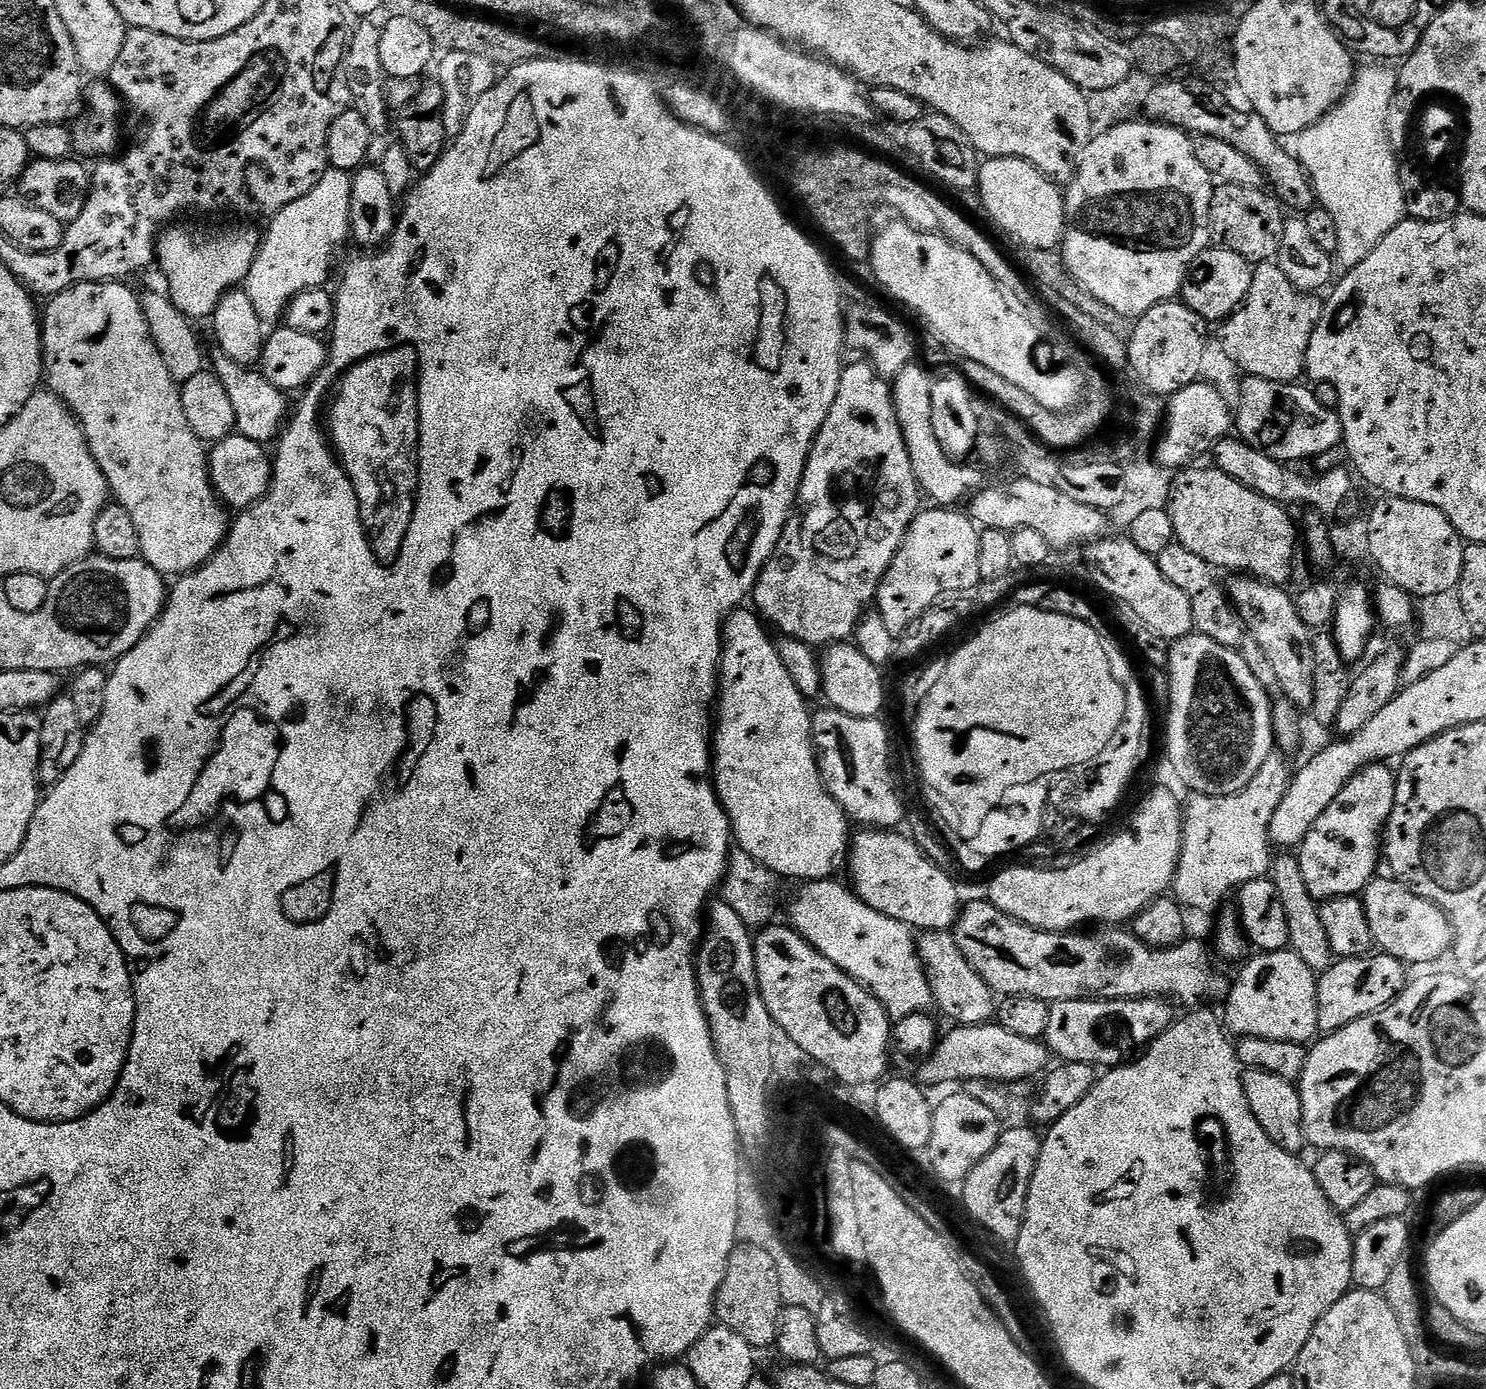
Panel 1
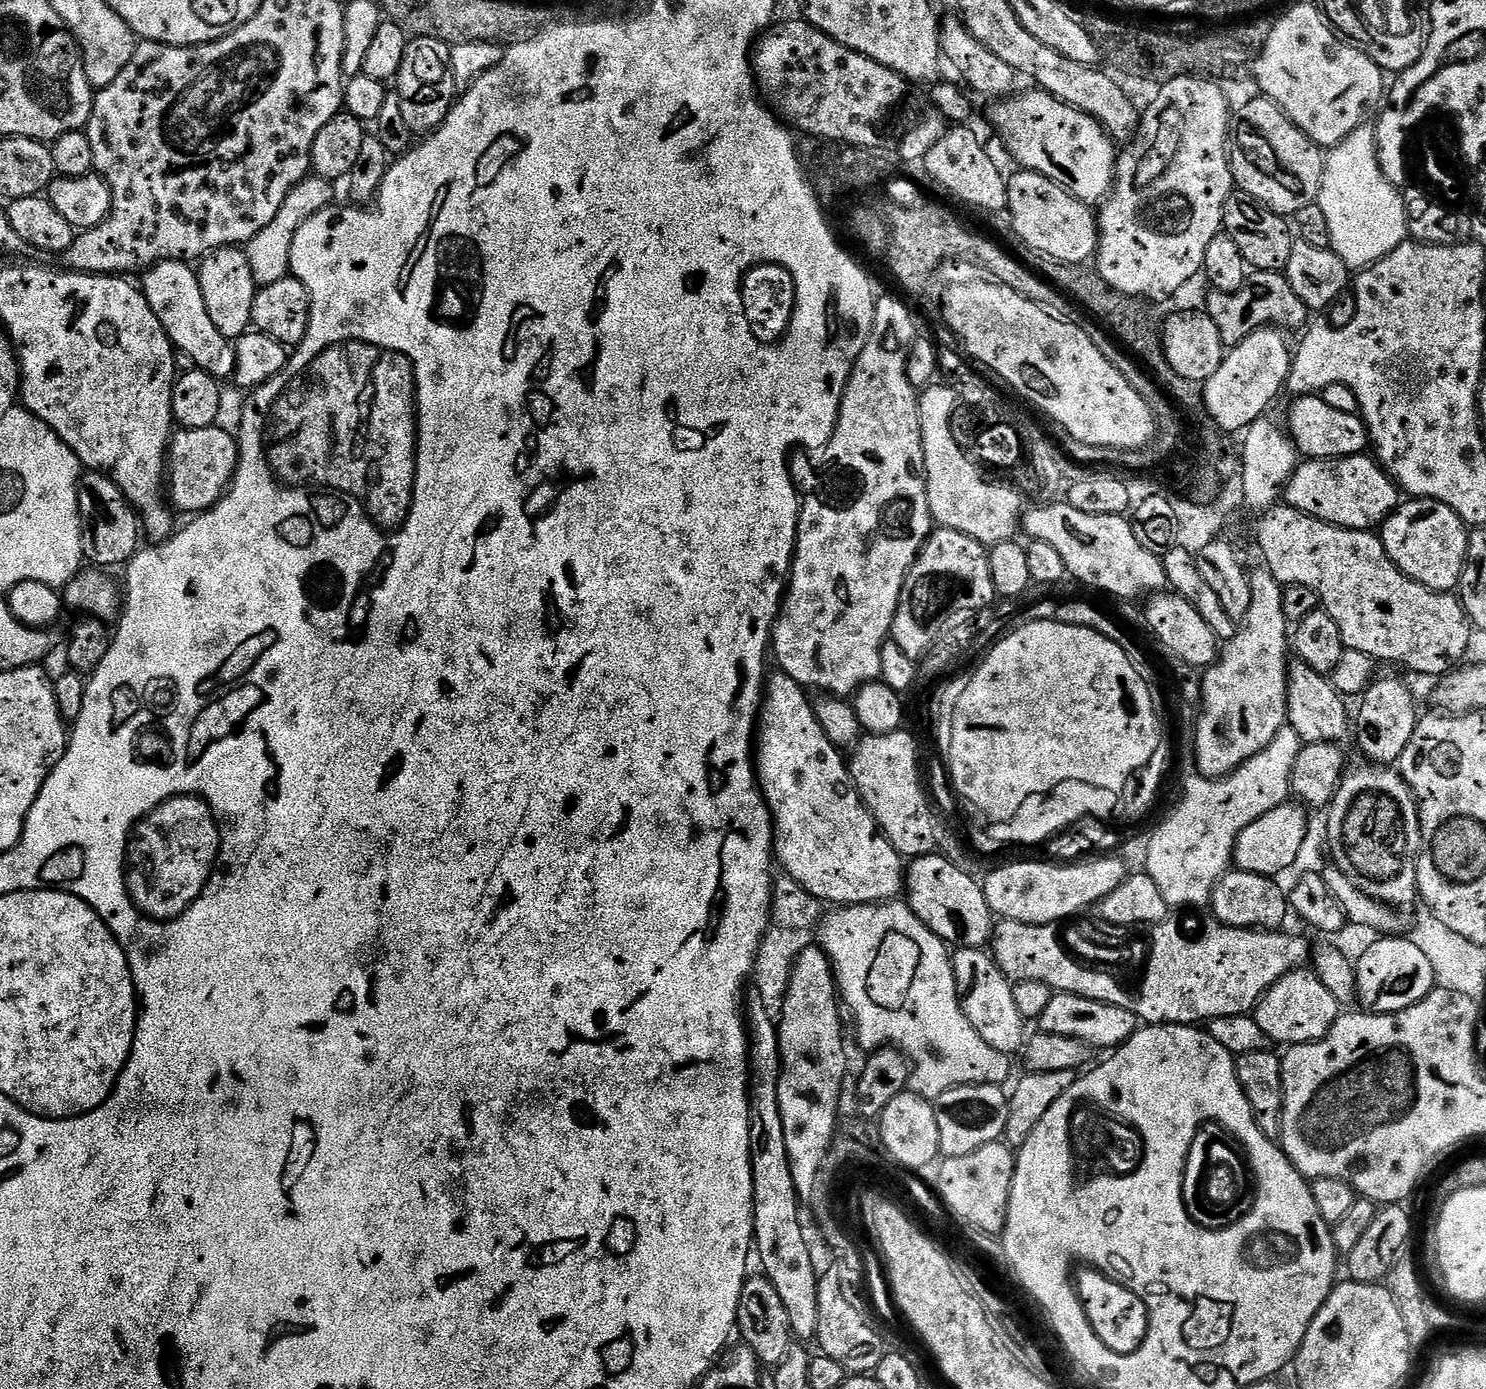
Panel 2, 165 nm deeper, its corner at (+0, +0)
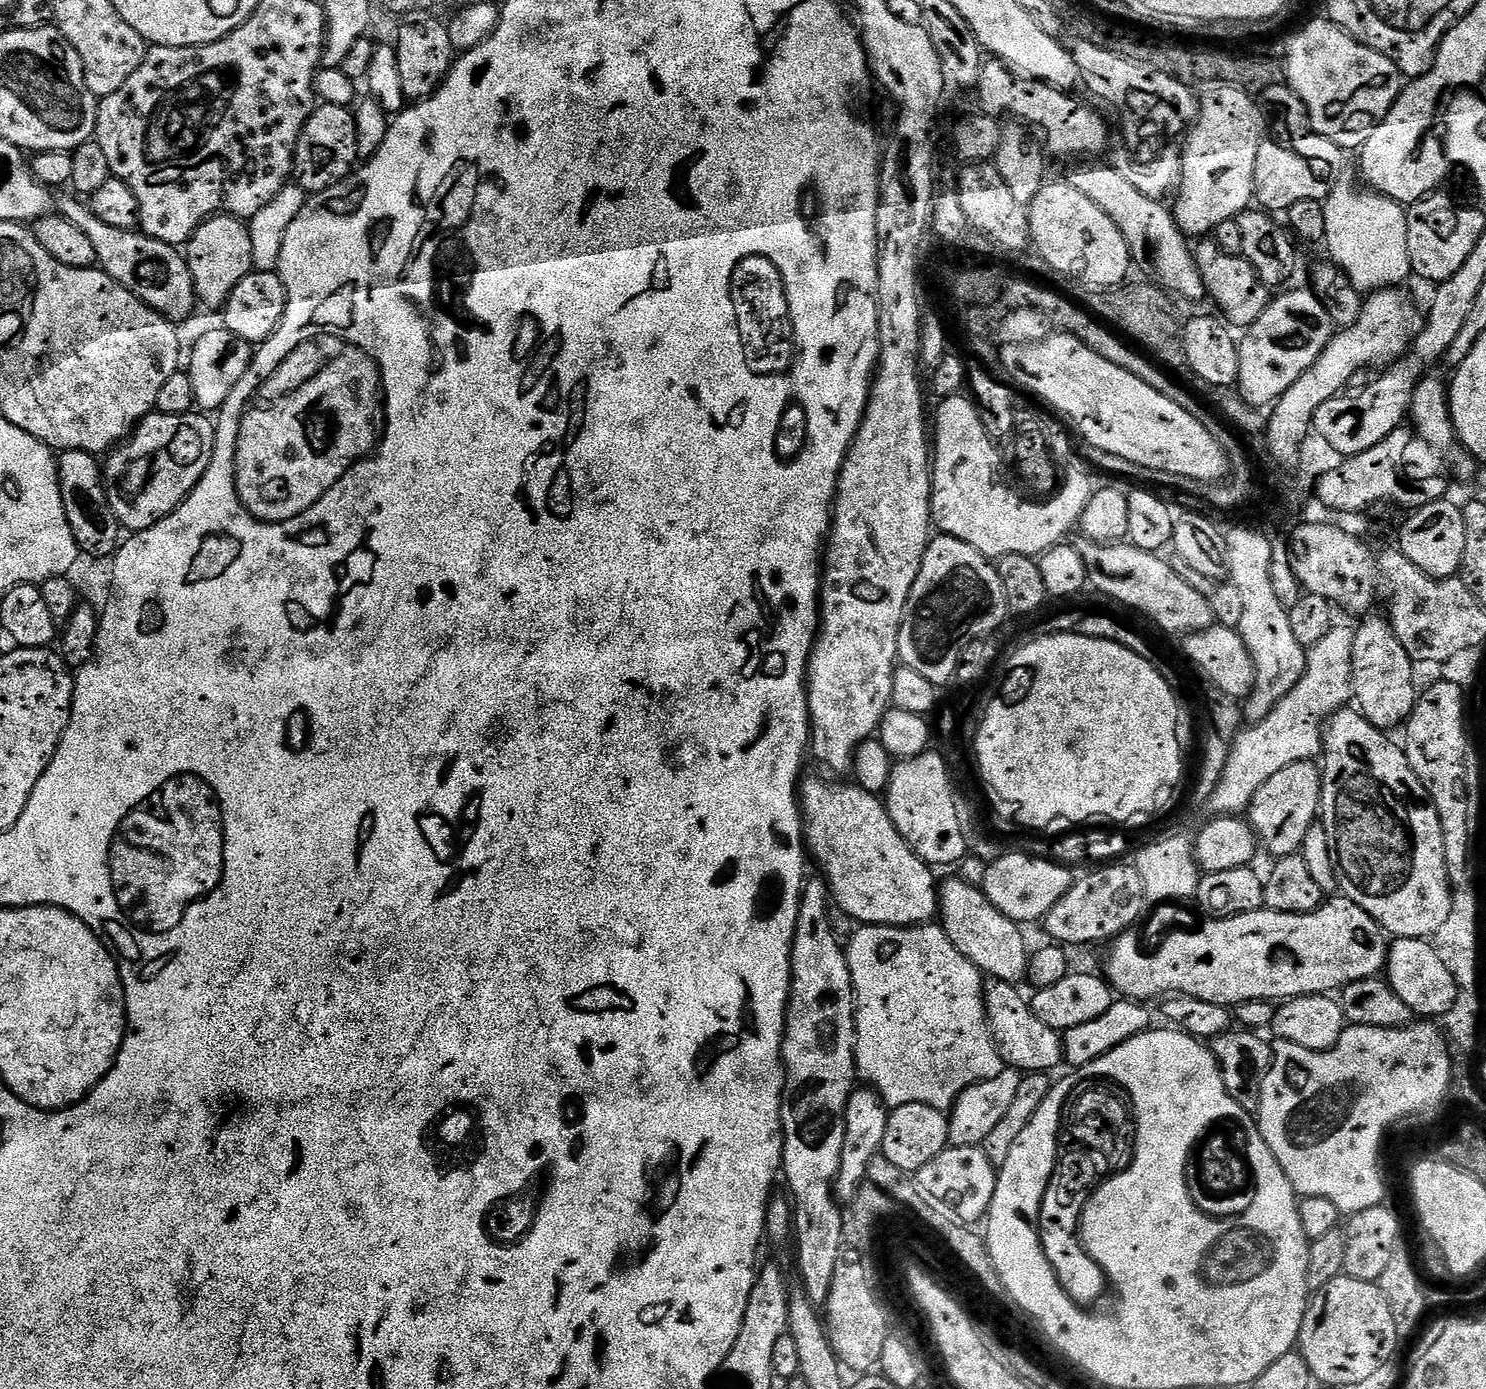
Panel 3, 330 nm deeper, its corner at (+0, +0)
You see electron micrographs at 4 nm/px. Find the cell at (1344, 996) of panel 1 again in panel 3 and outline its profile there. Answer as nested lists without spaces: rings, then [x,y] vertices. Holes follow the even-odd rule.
[[[1401,936],[1391,941],[1388,949],[1386,979],[1394,994],[1410,1006],[1410,1010],[1420,1018],[1441,1018],[1455,1004],[1459,988],[1455,976],[1446,968],[1427,939],[1415,940]]]

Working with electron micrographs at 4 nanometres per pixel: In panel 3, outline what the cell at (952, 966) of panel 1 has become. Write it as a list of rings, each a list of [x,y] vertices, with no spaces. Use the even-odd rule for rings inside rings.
[[[989,979],[984,986],[984,1005],[988,1015],[988,1028],[996,1040],[1000,1057],[1009,1069],[1021,1074],[1029,1072],[1051,1073],[1052,1068],[1064,1060],[1064,1041],[1061,1033],[1055,1032],[1046,1022],[1034,1014],[1031,1003],[1020,993],[1015,984]]]

